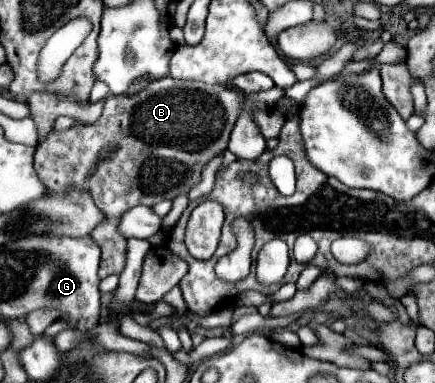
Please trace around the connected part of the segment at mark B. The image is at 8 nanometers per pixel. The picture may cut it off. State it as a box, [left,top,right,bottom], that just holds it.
[35,77,243,277]

